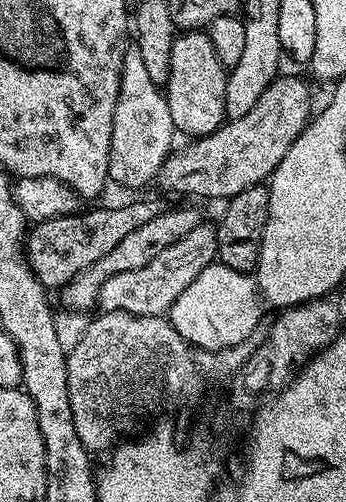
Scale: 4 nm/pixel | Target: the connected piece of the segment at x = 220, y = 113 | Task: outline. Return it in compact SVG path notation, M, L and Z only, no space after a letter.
M185 30L175 38L175 42L171 46L171 74L169 81L163 85L163 95L171 110L171 122L178 133L186 132L189 138L200 138L209 136L225 123L227 119L225 114L226 75L227 69L222 66L215 54L208 31Z

